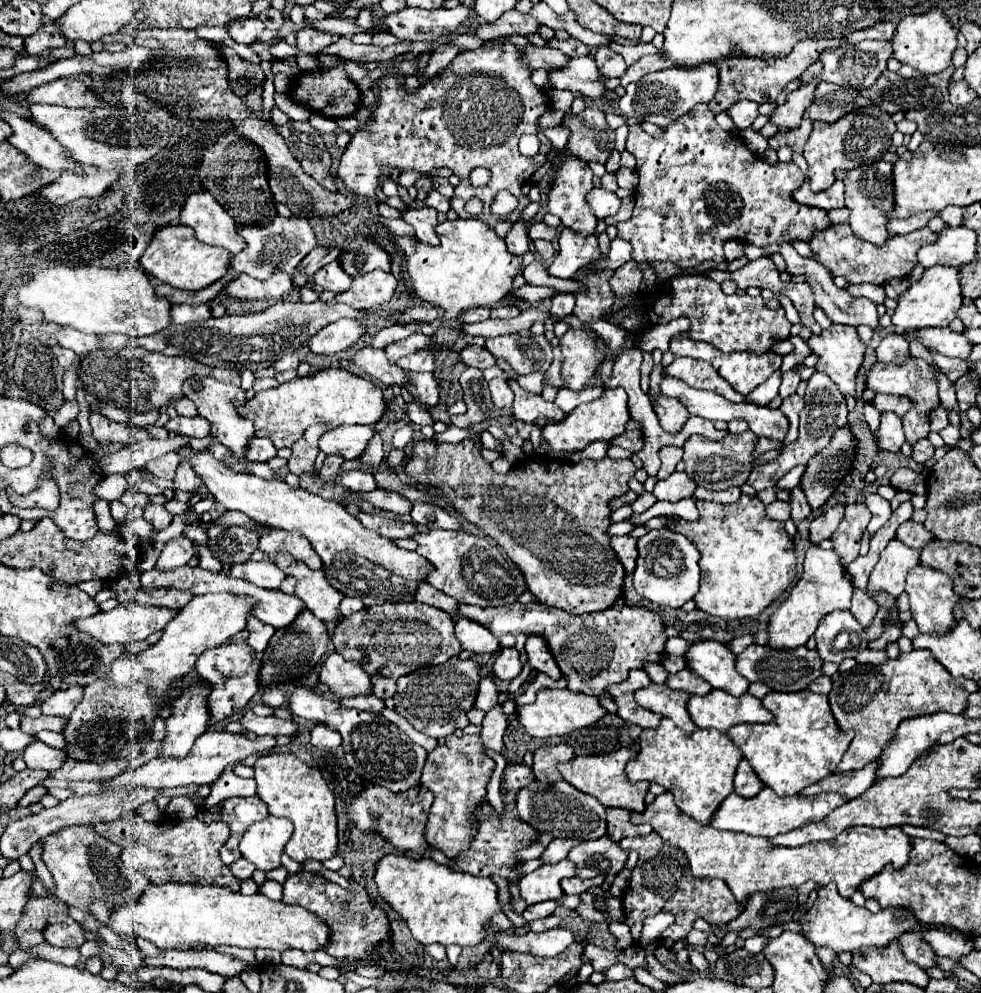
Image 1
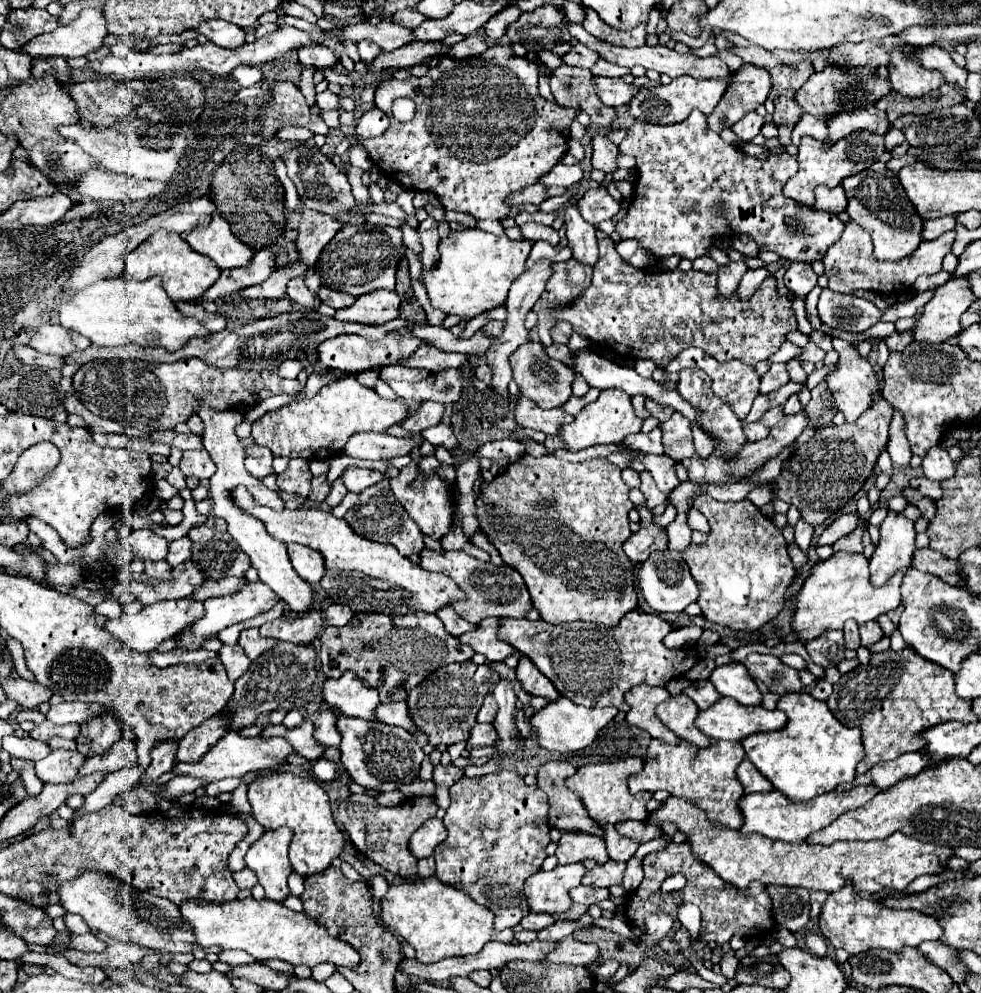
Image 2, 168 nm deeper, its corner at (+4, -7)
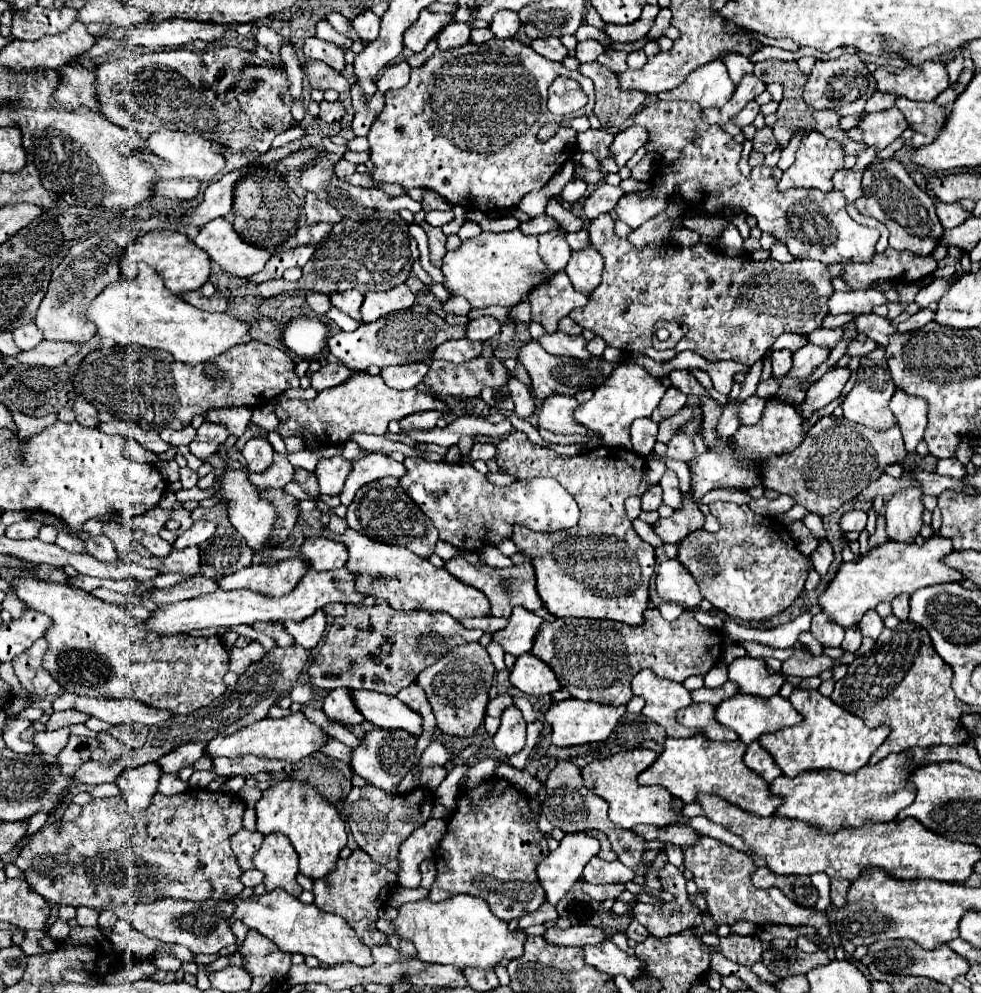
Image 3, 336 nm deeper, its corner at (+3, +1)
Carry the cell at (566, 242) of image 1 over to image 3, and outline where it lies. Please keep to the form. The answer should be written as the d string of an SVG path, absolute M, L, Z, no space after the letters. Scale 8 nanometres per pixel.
M560 271L550 277L544 285L534 289L528 297L532 307L532 319L538 321L548 333L556 331L556 325L562 317L566 317L572 309L584 307L588 303L588 297L578 293L570 277Z

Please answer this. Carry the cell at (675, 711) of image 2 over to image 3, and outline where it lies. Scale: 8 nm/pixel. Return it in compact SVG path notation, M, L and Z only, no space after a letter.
M692 703L686 709L678 711L678 723L686 727L700 729L708 739L718 739L718 741L736 741L738 735L724 725L720 725L714 717L714 707L710 703Z

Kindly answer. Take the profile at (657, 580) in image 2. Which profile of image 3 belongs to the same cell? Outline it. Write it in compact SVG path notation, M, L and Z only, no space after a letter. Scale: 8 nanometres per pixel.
M666 559L658 565L656 591L664 601L676 603L684 609L696 609L704 599L696 579L682 567L678 559Z

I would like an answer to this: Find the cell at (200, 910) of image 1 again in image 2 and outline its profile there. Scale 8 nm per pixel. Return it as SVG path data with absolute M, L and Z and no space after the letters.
M247 897L243 901L225 901L225 903L209 903L209 901L185 901L179 905L181 919L191 925L195 939L201 947L221 947L221 949L243 949L255 959L281 959L291 965L307 965L315 967L319 963L333 963L355 967L359 963L359 955L349 943L331 937L325 927L309 919L305 913L295 913L283 907L277 901L269 899L253 899Z

